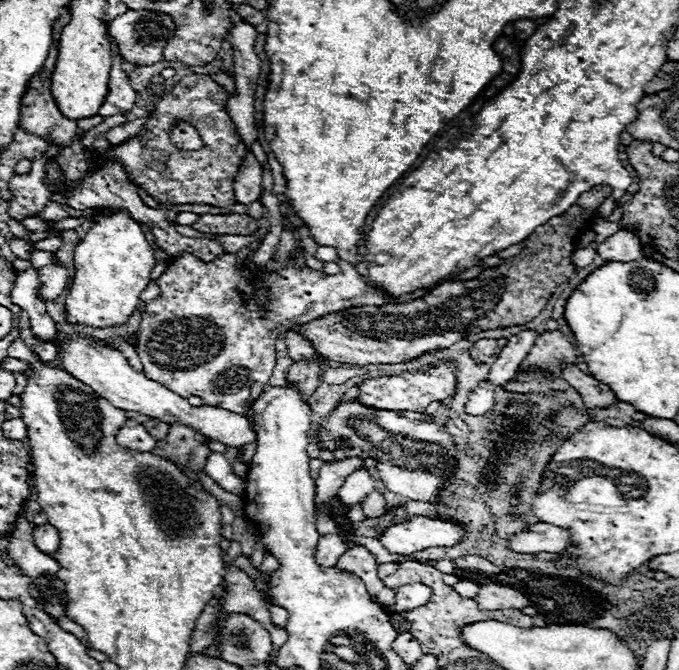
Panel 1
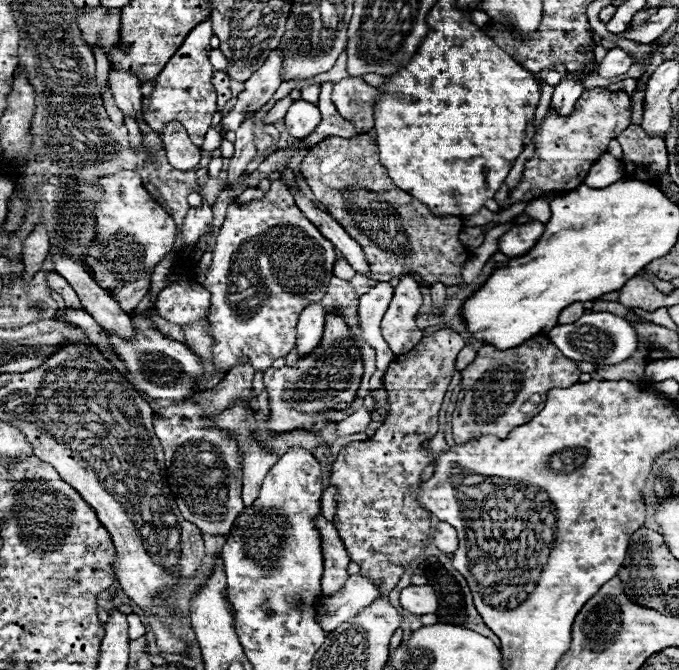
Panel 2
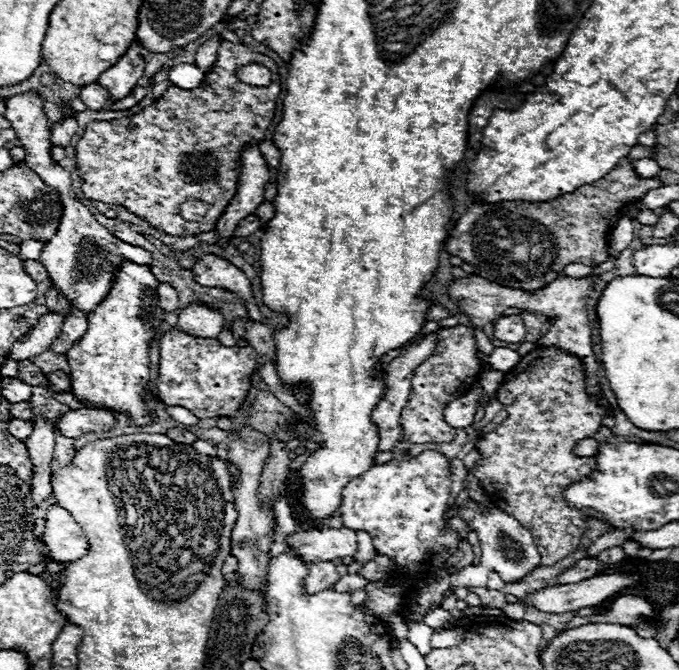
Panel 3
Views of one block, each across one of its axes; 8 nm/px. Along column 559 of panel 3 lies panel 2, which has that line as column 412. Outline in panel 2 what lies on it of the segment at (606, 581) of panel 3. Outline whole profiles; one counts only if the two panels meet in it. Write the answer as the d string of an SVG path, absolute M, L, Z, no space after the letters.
M408 586L400 594L400 604L412 614L432 614L438 610L438 598L432 586Z

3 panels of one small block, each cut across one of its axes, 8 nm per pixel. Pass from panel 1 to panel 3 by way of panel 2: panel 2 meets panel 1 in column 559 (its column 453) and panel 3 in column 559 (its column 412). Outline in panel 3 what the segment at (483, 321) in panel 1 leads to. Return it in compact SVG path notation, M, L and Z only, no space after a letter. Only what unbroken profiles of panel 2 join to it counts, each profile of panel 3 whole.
M622 158L618 168L608 172L602 180L546 204L474 202L452 228L444 250L460 256L464 262L474 266L478 276L490 282L506 288L538 290L556 280L568 264L578 262L598 266L606 262L606 236L610 230L608 218L616 216L624 204L654 188L660 188L660 180L638 178L632 172L632 162Z

